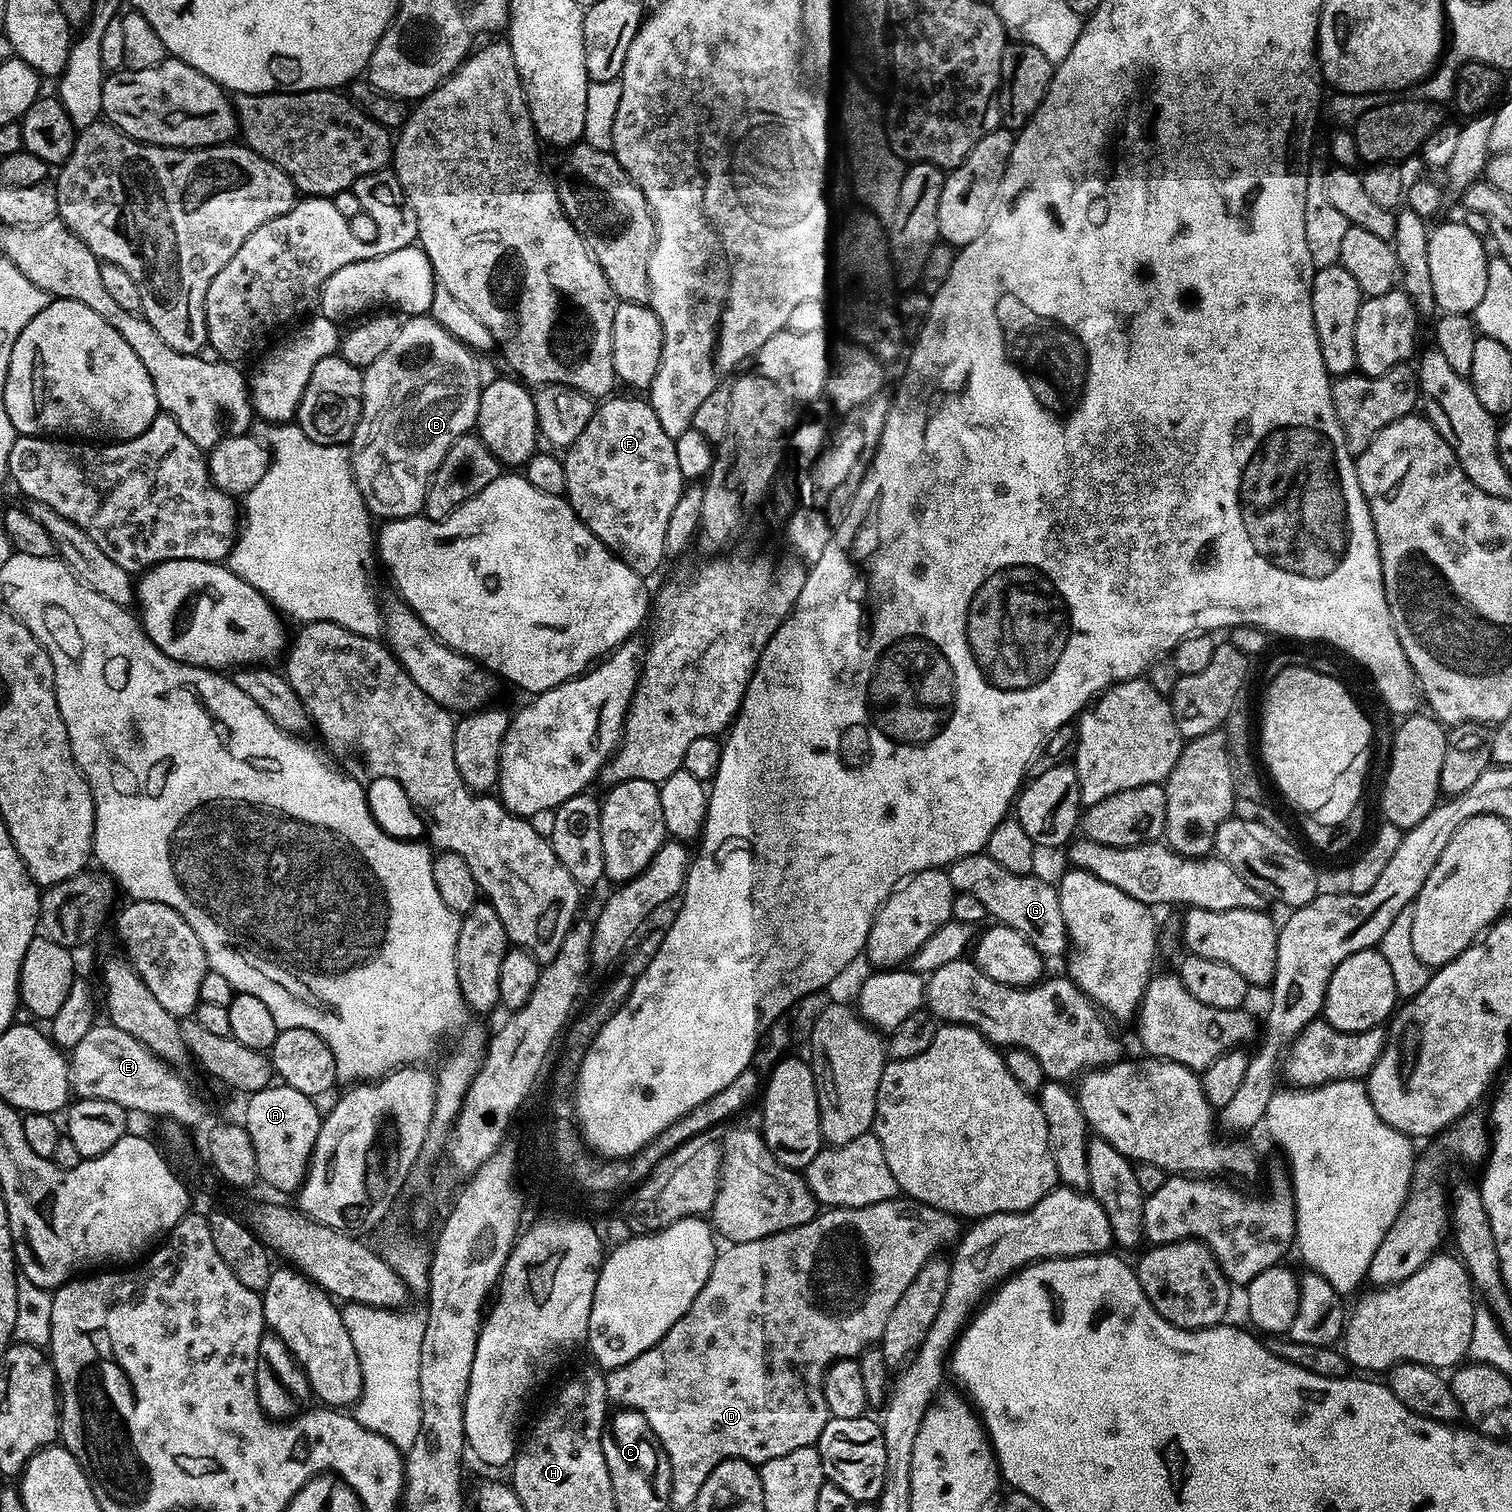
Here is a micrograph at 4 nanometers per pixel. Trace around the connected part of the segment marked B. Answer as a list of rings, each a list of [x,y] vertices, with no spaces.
[[[431,315],[409,316],[401,323],[398,338],[394,338],[394,342],[390,342],[390,346],[386,346],[386,350],[382,350],[382,354],[378,354],[378,358],[374,358],[374,362],[363,369],[363,373],[364,405],[360,411],[360,421],[350,441],[352,473],[356,479],[358,490],[373,517],[384,516],[380,518],[389,521],[421,515],[424,511],[424,499],[428,493],[428,484],[432,480],[433,474],[438,470],[442,458],[446,458],[450,446],[454,446],[454,442],[458,442],[458,438],[469,435],[476,427],[476,415],[478,414],[478,402],[482,387],[477,353],[460,341],[458,337],[452,336],[438,321],[432,319]]]

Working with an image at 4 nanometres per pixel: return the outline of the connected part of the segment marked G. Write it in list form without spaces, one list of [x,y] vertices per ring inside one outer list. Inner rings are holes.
[[[975,852],[969,856],[958,858],[954,863],[947,865],[946,871],[953,889],[956,892],[974,894],[986,906],[989,917],[993,921],[1010,926],[1018,930],[1038,950],[1041,956],[1065,955],[1069,947],[1066,922],[1062,918],[1060,894],[1055,887],[1052,888],[1044,880],[1039,880],[1036,874],[1019,876],[1010,874],[1010,870],[1002,870],[994,858],[984,852]]]

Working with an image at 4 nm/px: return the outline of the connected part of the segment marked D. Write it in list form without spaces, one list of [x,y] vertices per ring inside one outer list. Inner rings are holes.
[[[897,1198],[857,1208],[828,1208],[802,1226],[775,1232],[754,1242],[729,1243],[725,1252],[724,1249],[717,1251],[710,1278],[706,1278],[706,1286],[702,1286],[690,1310],[686,1310],[686,1314],[682,1314],[682,1318],[678,1318],[678,1322],[674,1322],[674,1326],[666,1330],[664,1337],[654,1346],[650,1346],[650,1350],[638,1354],[638,1358],[626,1362],[626,1366],[611,1369],[604,1377],[609,1401],[621,1409],[642,1413],[654,1430],[660,1448],[670,1462],[671,1507],[691,1509],[698,1498],[698,1490],[702,1490],[702,1482],[710,1478],[714,1466],[718,1466],[723,1460],[745,1460],[748,1464],[759,1466],[770,1462],[770,1458],[782,1458],[782,1454],[790,1454],[790,1450],[815,1446],[830,1419],[824,1397],[826,1370],[836,1360],[859,1357],[865,1348],[871,1348],[880,1341],[882,1330],[886,1330],[886,1318],[890,1318],[890,1310],[894,1310],[894,1305],[898,1303],[898,1298],[902,1298],[906,1286],[914,1282],[914,1274],[922,1270],[926,1261],[944,1250],[940,1248],[947,1244],[955,1245],[959,1241],[962,1235],[960,1224],[961,1221],[951,1212],[943,1212],[911,1198]]]

